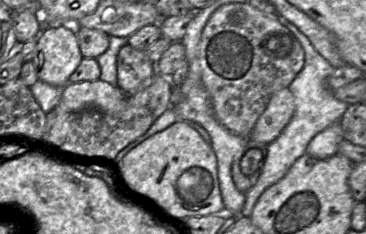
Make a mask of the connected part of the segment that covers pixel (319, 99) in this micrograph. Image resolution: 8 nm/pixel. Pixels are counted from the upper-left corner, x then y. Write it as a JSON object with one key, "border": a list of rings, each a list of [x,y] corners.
{"border":[[[282,18],[281,20],[301,44],[304,50],[304,66],[288,87],[295,102],[293,117],[281,134],[267,146],[267,157],[262,172],[255,185],[245,193],[246,201],[239,215],[247,217],[250,217],[264,190],[282,179],[293,163],[305,154],[312,138],[330,125],[340,122],[349,107],[349,104],[338,100],[333,91],[327,87],[327,78],[335,68],[315,50],[310,40],[294,24]]]}

